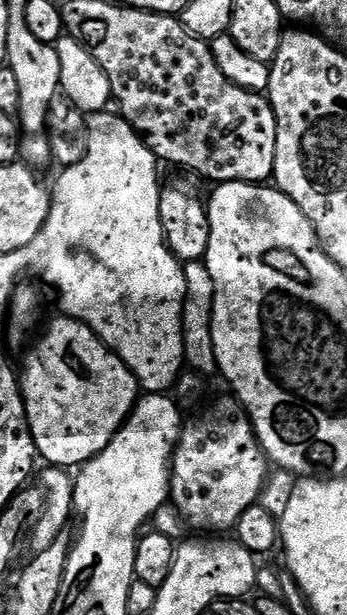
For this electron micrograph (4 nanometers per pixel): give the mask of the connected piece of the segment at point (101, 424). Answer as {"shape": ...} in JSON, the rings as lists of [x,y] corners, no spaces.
{"shape":[[[62,319],[48,326],[39,345],[28,354],[23,372],[21,368],[21,387],[36,453],[42,459],[44,456],[48,465],[75,470],[109,446],[116,432],[122,428],[125,414],[130,413],[140,399],[141,389],[125,362],[112,354],[93,330],[79,320]]]}

